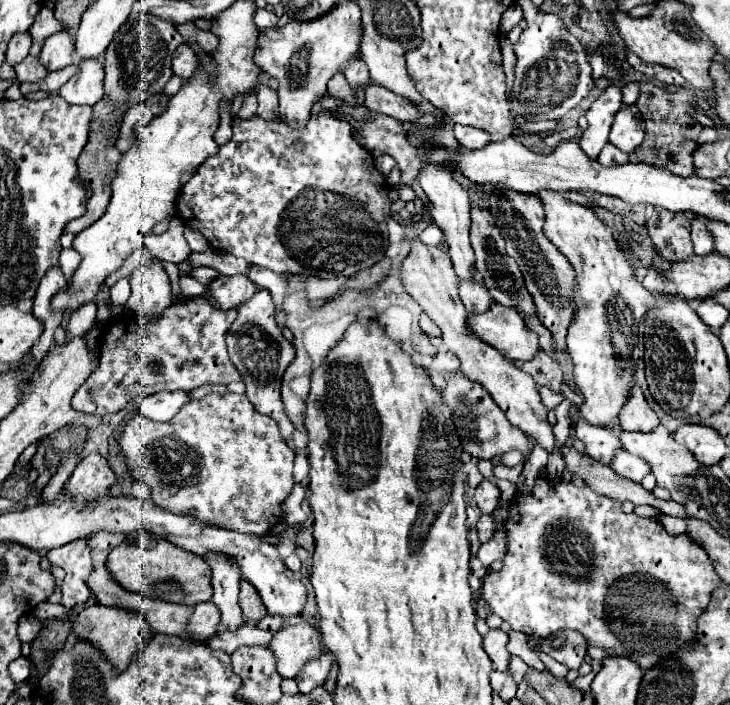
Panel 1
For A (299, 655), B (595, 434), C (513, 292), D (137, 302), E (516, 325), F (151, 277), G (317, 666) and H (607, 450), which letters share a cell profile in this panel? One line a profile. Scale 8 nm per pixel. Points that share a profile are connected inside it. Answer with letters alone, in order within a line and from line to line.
A
B H
C
D F
E
G

